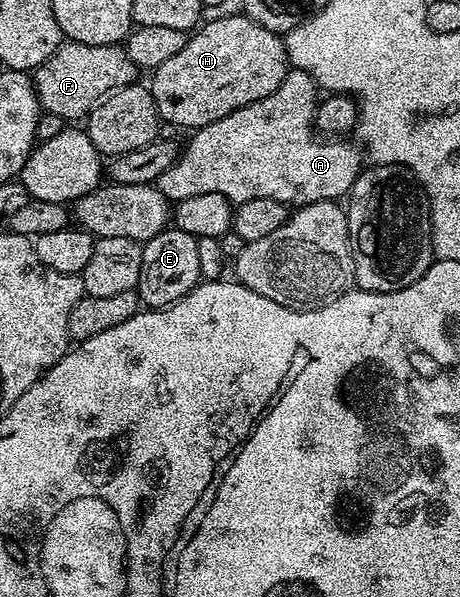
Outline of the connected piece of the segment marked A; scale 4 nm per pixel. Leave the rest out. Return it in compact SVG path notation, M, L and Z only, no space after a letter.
M289 68L286 79L278 83L278 91L270 91L266 99L258 99L238 111L230 111L222 119L195 130L192 137L180 150L180 157L154 184L163 197L175 203L190 199L190 195L217 193L227 201L239 203L250 199L278 199L289 207L299 207L319 201L339 202L351 193L352 185L358 179L362 168L362 149L348 139L325 139L314 128L318 86L306 71Z

